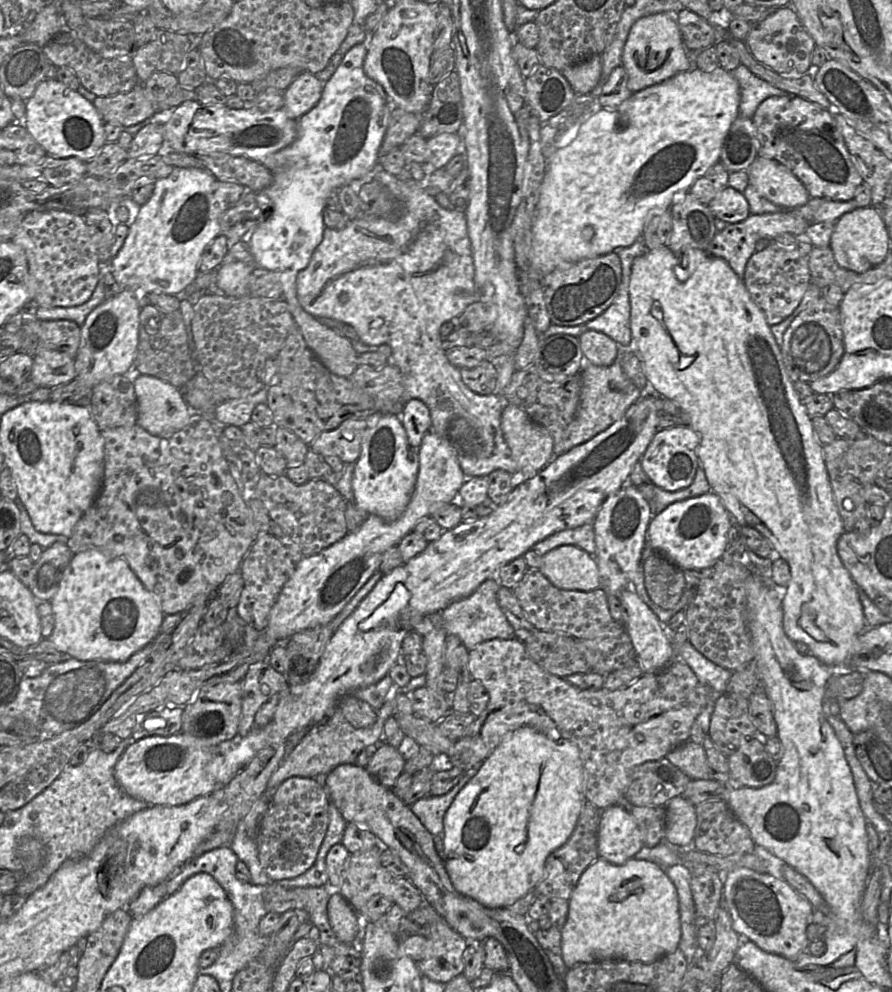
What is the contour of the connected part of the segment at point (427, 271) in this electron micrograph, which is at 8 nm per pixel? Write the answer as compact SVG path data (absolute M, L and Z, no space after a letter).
M378 162L374 179L385 185L401 202L401 215L397 219L364 215L349 220L344 229L325 227L323 239L309 264L297 275L297 299L301 307L317 319L339 320L352 326L358 339L347 339L358 354L379 352L378 346L382 344L391 347L389 364L400 370L404 381L400 402L419 399L425 403L431 415L431 430L453 448L466 477L488 476L497 469L513 475L518 467L501 429L504 396L480 395L470 390L462 381L460 369L448 361L442 347L441 325L458 317L468 305L480 301L480 292L474 282L474 262L465 212L439 206L429 191L416 184L417 181L401 181L387 173Z

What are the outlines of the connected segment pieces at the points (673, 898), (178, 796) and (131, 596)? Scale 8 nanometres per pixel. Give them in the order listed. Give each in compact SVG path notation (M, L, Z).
M598 857L584 870L569 899L567 920L561 929L562 956L567 968L604 959L651 963L678 948L681 938L678 894L665 869L647 860L631 858L623 865L615 865Z
M178 733L168 737L146 737L129 745L115 765L115 778L130 796L148 806L178 806L211 794L216 788L205 778L205 766L216 746L205 746L195 737Z
M95 549L73 554L61 579L59 589L50 603L55 624L48 640L67 657L80 661L127 661L134 653L157 637L165 616L158 597L146 590L124 559L109 558Z

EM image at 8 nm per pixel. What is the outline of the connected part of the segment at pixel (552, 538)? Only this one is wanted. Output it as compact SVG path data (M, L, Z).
M594 521L585 523L577 528L553 533L534 544L532 549L543 556L547 552L563 545L577 546L594 556L596 550Z

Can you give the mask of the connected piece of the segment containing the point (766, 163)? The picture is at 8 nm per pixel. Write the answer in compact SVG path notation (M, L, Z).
M757 156L746 172L749 184L762 197L782 209L798 208L810 199L803 183L776 160Z

